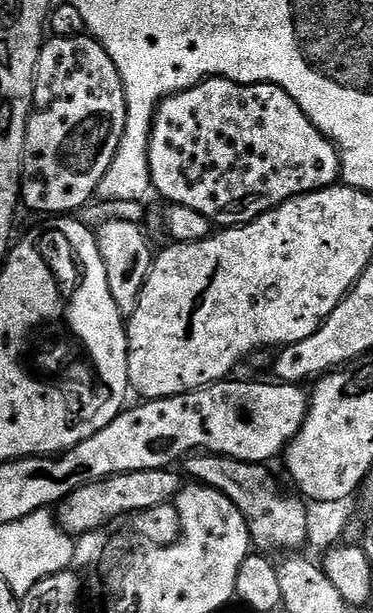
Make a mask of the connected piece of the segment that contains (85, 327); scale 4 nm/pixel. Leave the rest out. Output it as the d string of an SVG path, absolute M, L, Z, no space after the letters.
M57 216L52 222L54 232L65 237L65 242L69 245L70 252L77 257L77 266L81 269L81 279L77 282L77 291L69 298L69 311L66 312L64 321L67 326L77 326L77 334L85 338L86 344L91 348L87 358L97 358L97 370L101 370L101 378L105 378L109 390L113 390L109 407L114 412L120 411L126 405L125 394L129 390L129 335L123 311L115 304L115 300L111 300L111 292L107 288L107 272L99 256L97 235L86 223L73 216Z

